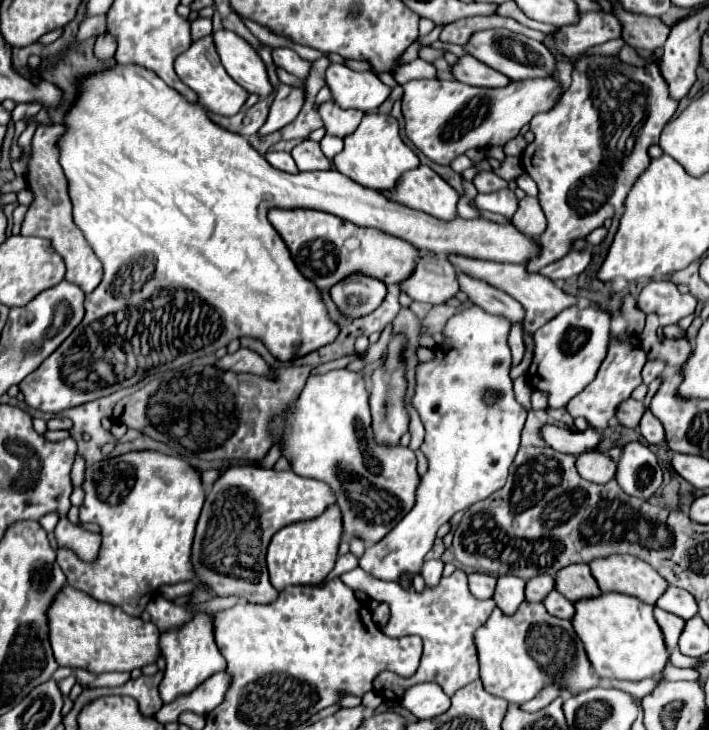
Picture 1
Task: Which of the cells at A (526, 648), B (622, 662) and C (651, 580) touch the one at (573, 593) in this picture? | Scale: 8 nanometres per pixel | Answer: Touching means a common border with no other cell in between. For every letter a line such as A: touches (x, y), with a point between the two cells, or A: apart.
A: apart
B: touches (589, 598)
C: touches (595, 579)

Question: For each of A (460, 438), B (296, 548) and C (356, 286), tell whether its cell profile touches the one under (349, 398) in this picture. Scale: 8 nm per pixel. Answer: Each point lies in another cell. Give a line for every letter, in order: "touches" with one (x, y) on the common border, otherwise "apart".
A: touches (402, 518)
B: touches (341, 520)
C: apart

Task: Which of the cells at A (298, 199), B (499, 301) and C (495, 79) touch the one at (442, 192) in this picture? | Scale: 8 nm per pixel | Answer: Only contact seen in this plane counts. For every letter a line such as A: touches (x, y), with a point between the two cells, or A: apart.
A: touches (414, 209)
B: apart
C: apart

